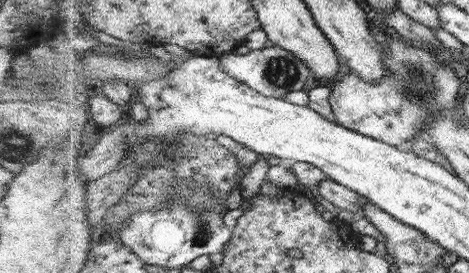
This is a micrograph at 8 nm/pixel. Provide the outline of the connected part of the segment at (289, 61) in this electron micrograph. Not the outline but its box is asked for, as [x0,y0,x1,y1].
[220,43,315,98]

